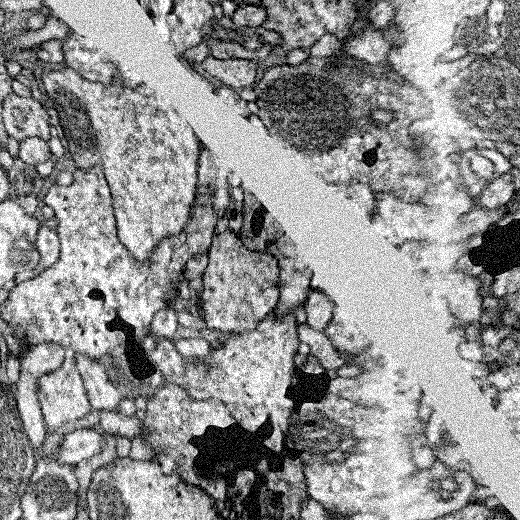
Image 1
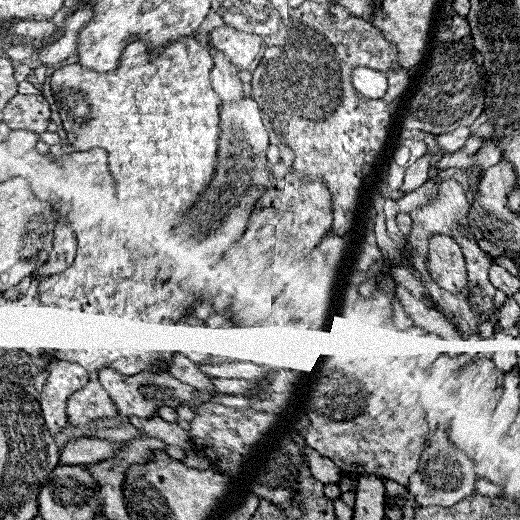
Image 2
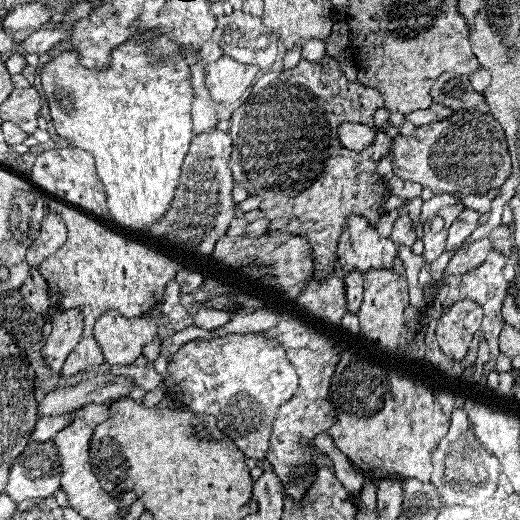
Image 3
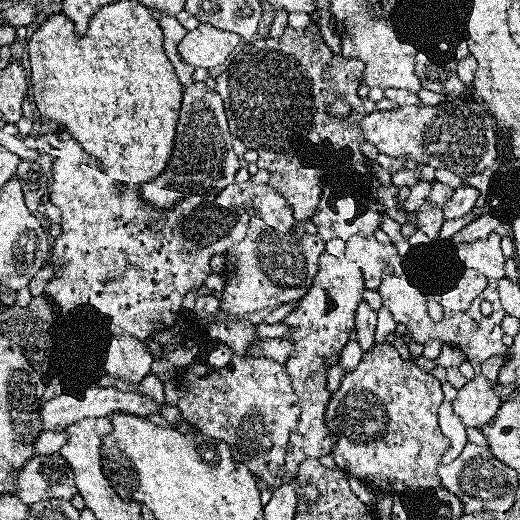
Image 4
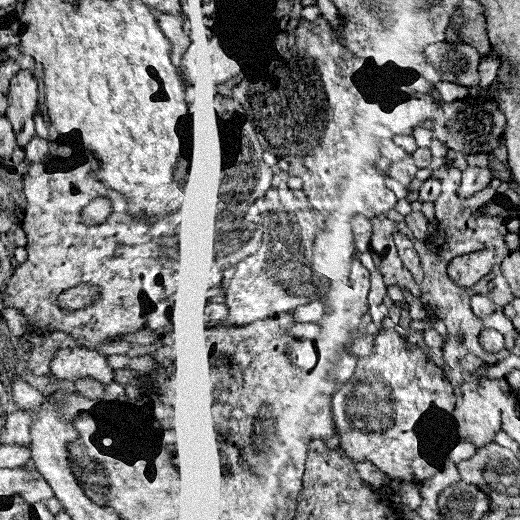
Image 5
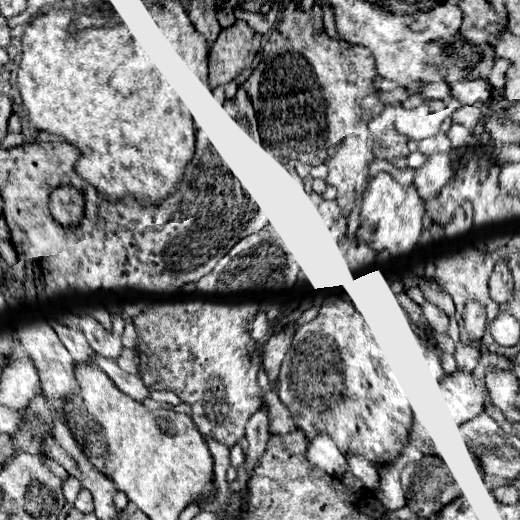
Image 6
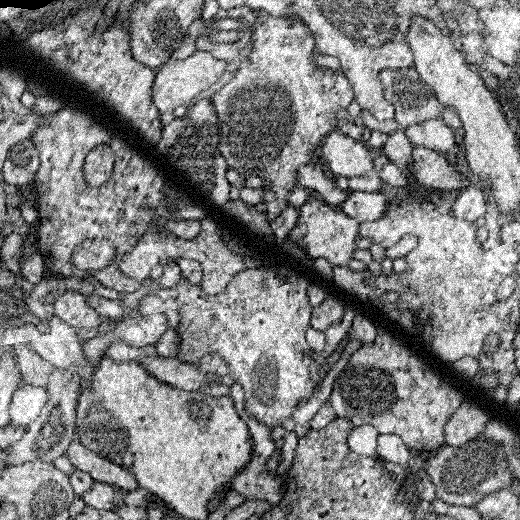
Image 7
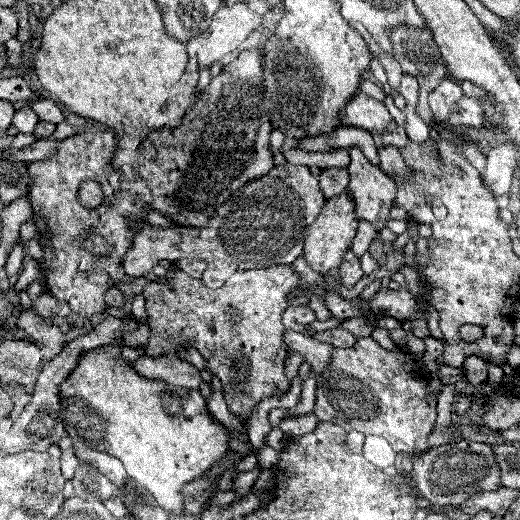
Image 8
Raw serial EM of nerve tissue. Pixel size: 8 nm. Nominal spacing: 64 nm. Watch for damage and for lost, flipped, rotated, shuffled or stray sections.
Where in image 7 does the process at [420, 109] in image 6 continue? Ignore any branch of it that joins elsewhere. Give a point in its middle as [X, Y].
[350, 158]

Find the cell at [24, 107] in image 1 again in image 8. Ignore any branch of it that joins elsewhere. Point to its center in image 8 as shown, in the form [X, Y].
[25, 120]

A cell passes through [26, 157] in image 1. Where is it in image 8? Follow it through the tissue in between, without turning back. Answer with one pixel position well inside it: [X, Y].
[2, 112]

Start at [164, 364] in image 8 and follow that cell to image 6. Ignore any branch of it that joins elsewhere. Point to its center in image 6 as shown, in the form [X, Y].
[134, 387]

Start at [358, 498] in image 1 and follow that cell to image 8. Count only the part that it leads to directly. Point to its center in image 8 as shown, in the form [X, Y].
[377, 395]

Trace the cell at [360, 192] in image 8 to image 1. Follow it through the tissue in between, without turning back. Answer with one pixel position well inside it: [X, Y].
[399, 224]

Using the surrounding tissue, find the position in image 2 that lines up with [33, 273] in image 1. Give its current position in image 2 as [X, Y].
[50, 271]

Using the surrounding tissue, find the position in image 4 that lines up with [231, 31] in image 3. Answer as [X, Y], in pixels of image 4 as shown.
[205, 5]

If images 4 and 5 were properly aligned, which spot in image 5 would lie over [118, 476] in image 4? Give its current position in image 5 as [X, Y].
[96, 485]

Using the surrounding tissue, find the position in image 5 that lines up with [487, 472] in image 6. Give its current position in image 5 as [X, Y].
[505, 504]

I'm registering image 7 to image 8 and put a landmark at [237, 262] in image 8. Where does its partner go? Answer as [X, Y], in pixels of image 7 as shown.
[234, 255]

